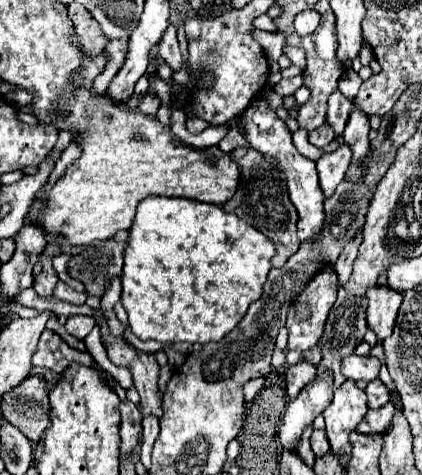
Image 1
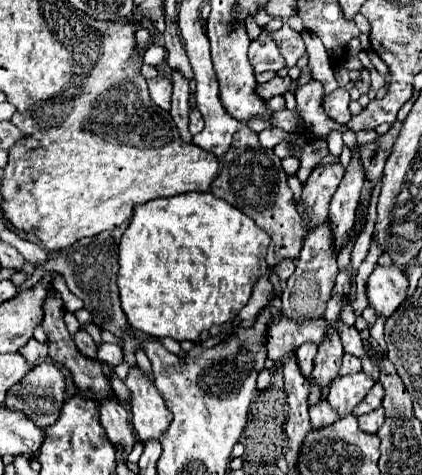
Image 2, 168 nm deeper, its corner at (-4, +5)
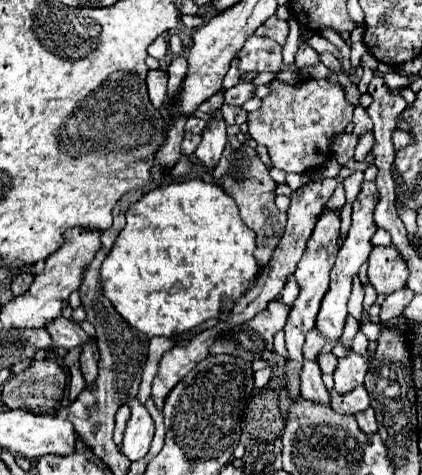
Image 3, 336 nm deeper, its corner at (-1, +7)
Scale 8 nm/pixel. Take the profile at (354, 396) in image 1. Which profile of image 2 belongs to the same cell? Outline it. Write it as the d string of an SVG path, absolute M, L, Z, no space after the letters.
M357 372L353 376L341 376L337 378L337 382L333 382L327 394L327 402L341 418L349 416L353 414L353 408L367 396L373 384L375 380L371 380L365 372Z

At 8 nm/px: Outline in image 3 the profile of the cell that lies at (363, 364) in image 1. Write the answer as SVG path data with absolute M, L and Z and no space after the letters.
M320 352L318 358L316 358L316 362L318 362L318 366L320 366L320 370L322 370L324 374L334 374L334 368L336 368L336 364L338 364L338 358L336 358L334 354L324 354L324 352Z

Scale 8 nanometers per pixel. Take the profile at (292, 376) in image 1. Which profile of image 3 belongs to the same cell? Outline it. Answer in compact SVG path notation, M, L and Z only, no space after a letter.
M312 328L308 334L306 334L306 342L304 342L304 356L314 360L318 356L318 352L322 350L322 346L326 344L326 340L320 336L318 328Z

